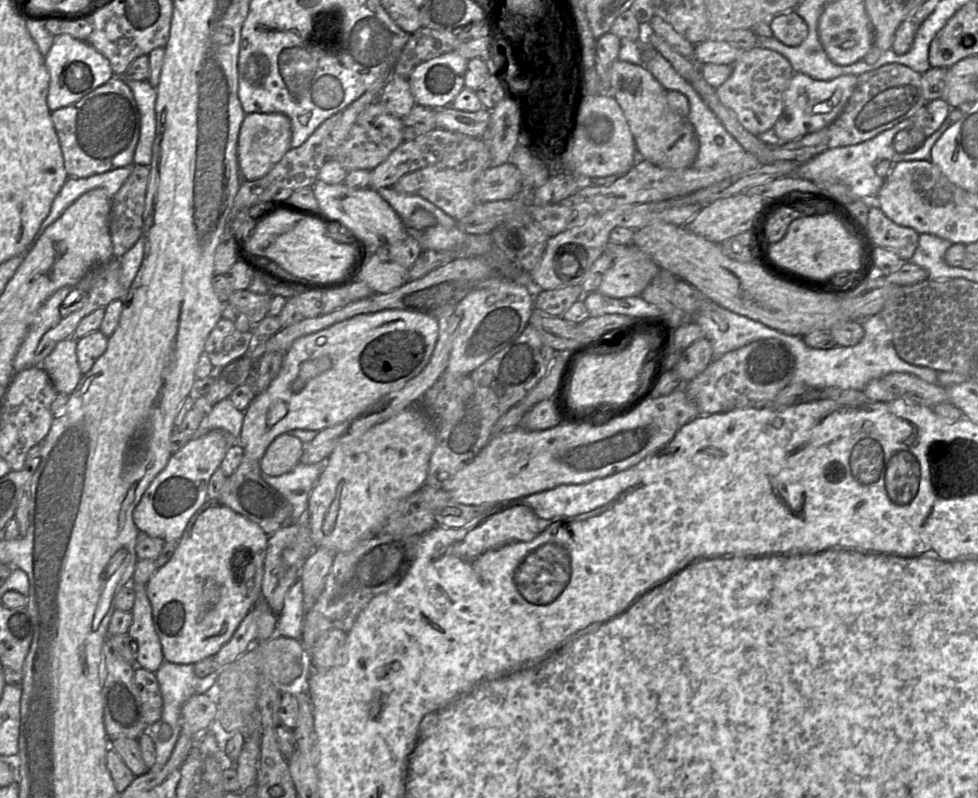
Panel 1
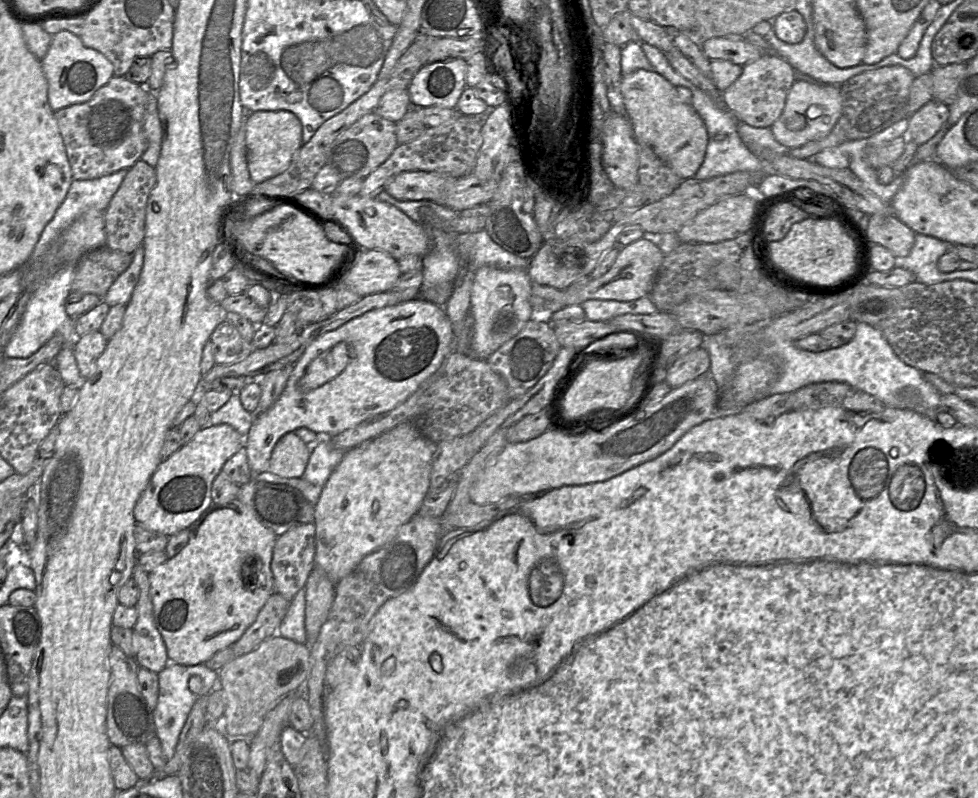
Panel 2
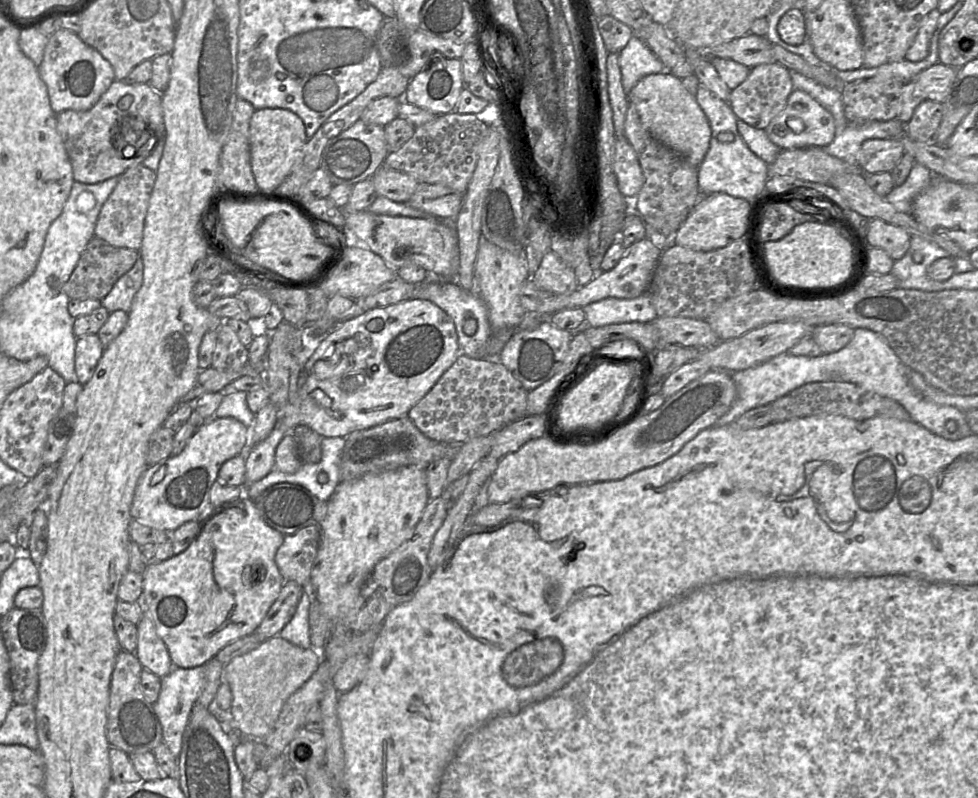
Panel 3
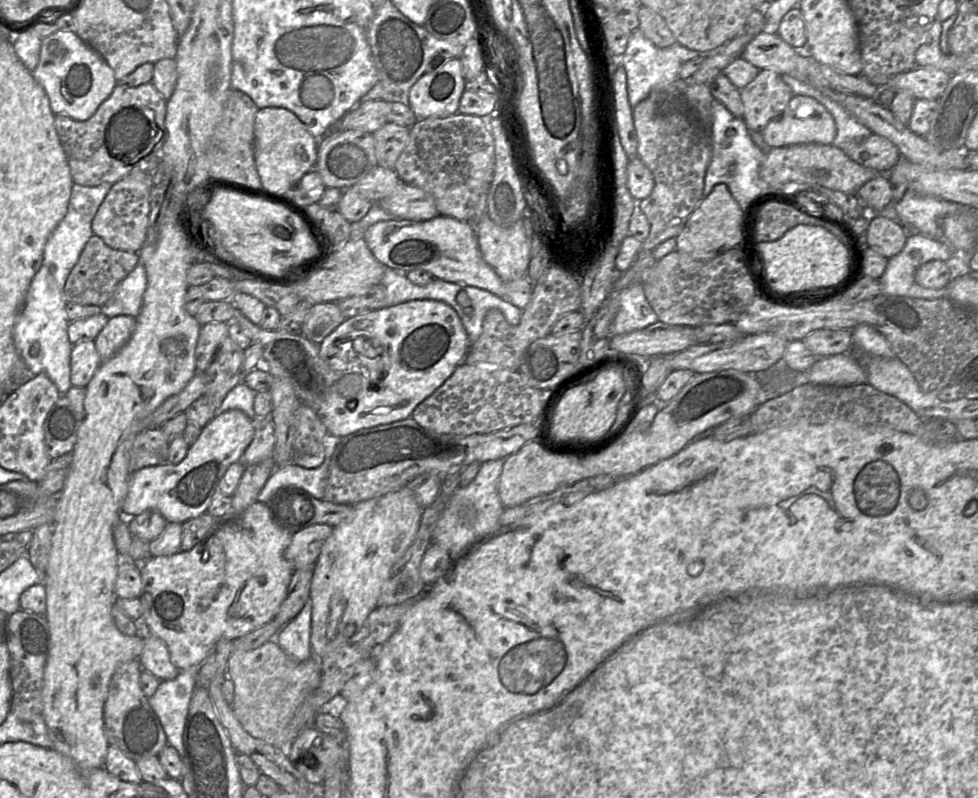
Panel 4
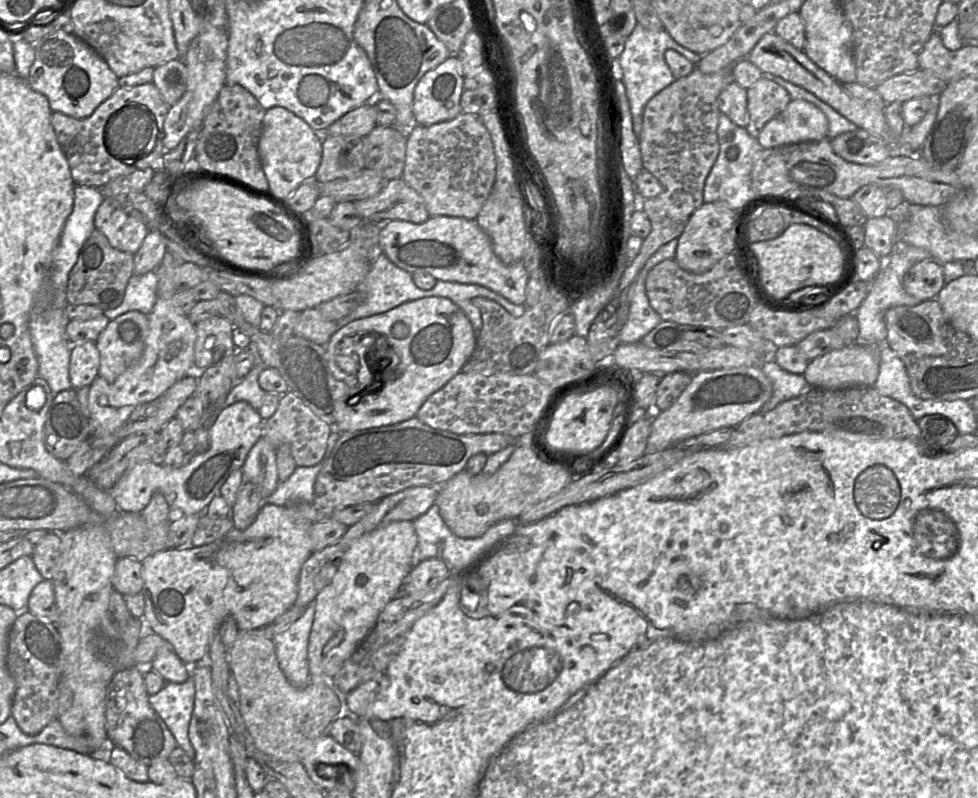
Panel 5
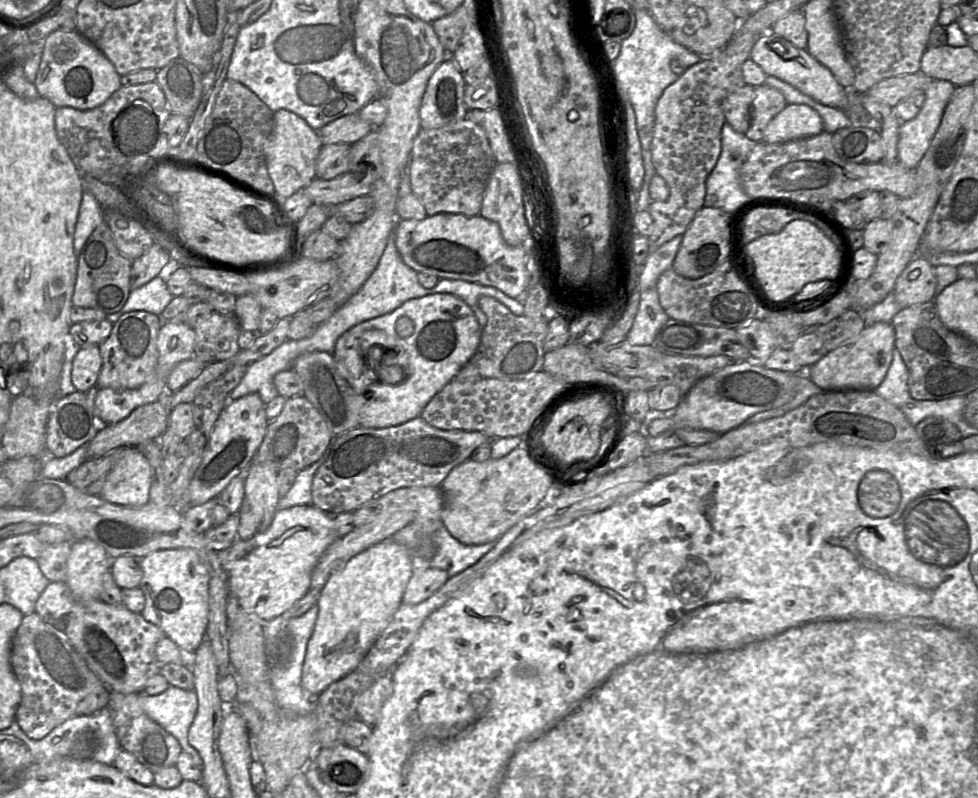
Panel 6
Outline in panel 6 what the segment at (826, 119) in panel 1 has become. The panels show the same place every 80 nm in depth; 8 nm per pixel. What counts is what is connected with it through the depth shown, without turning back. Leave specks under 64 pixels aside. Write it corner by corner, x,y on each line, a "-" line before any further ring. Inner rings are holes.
787,104
767,124
763,140
766,143
781,143
811,137
823,131
819,113
806,104

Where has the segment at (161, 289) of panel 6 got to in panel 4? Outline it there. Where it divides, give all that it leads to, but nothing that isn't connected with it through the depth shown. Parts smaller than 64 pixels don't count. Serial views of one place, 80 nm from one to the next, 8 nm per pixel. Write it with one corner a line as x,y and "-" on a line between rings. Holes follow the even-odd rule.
139,262
135,268
118,284
113,296
101,307
108,318
118,315
137,317
147,287
145,266

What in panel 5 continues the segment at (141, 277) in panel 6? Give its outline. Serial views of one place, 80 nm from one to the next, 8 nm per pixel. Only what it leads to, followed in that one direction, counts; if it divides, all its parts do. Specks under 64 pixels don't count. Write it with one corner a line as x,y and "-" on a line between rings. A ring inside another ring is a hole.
149,230
139,250
134,254
133,273
143,275
155,271
166,252
163,234
159,230

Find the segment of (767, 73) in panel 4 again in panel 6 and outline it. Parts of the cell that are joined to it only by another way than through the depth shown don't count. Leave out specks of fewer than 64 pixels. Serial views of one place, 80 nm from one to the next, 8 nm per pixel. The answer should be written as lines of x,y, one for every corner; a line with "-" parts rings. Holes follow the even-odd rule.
766,84
756,86
751,103
751,123
745,135
755,142
762,141
769,121
787,104
783,94
776,88

